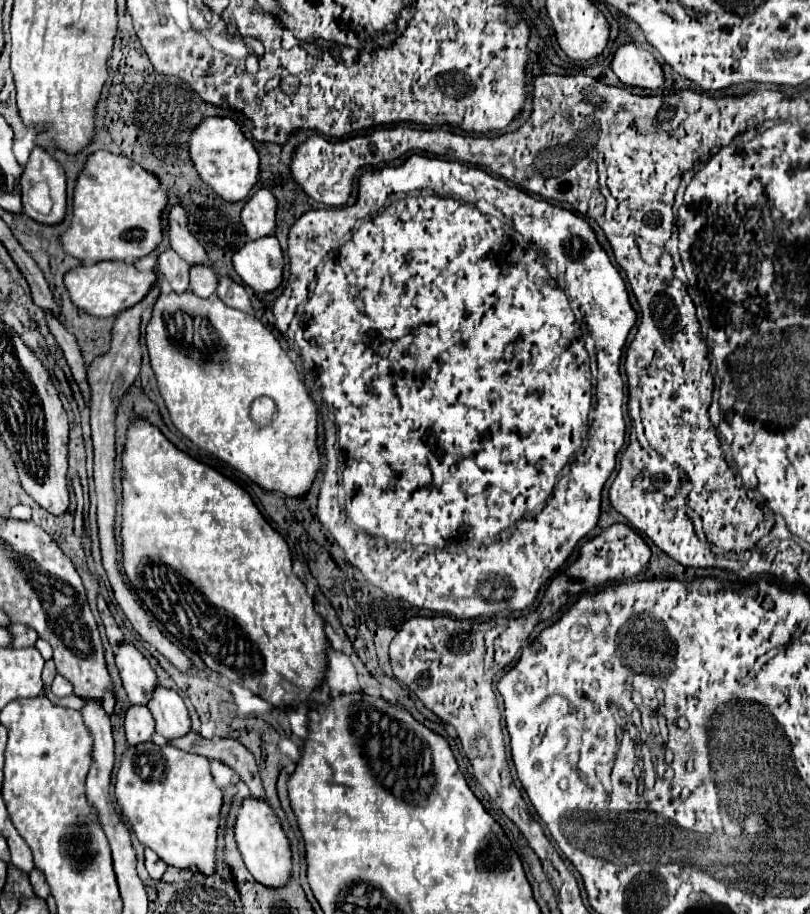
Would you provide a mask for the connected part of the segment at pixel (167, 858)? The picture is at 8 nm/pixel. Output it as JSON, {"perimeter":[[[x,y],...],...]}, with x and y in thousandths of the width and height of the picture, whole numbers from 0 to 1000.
{"perimeter":[[[211,814],[157,818],[144,845],[142,871],[169,919],[201,939],[206,947],[241,950],[251,958],[265,956],[275,867],[260,849],[256,829],[226,823]]]}

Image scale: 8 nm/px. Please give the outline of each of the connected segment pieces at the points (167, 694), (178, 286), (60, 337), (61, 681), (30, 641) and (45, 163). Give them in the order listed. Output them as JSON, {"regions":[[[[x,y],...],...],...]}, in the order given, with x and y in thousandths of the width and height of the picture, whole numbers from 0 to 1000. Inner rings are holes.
{"regions":[[[[196,751],[181,772],[194,790],[194,803],[199,803],[204,810],[216,810],[236,801],[231,772],[219,757]]],[[[209,271],[199,276],[191,284],[191,293],[211,311],[214,319],[223,322],[233,317],[233,289],[226,287],[223,280],[216,278],[216,274]]],[[[58,344],[58,350],[60,350],[60,359],[63,359],[63,365],[68,368],[68,372],[73,374],[80,392],[83,392],[83,398],[90,407],[90,414],[93,418],[98,420],[98,427],[102,431],[102,438],[105,442],[110,444],[110,420],[107,420],[107,400],[102,396],[102,389],[100,389],[100,383],[98,383],[98,376],[93,372],[90,365],[85,365],[85,361],[75,359],[70,352],[73,348],[65,346],[65,344]]],[[[75,737],[68,740],[65,748],[63,748],[63,757],[70,761],[70,764],[78,764],[78,761],[85,761],[90,759],[90,753],[88,753],[88,746],[80,744]]],[[[21,683],[21,685],[11,685],[11,689],[16,691],[16,707],[14,709],[31,709],[31,707],[41,707],[43,705],[43,689],[36,687],[36,685],[28,685],[28,683]]],[[[41,162],[36,171],[36,179],[26,193],[26,208],[28,208],[28,228],[31,234],[38,236],[46,245],[68,247],[75,245],[83,236],[83,204],[80,204],[80,188],[73,177],[65,175],[60,166],[53,162]],[[46,201],[56,201],[58,214],[63,219],[63,228],[43,228],[38,225],[38,208]]]]}

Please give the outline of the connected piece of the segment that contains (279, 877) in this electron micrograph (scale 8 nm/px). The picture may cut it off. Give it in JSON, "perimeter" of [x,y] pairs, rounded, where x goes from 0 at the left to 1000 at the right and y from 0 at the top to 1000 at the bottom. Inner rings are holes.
{"perimeter":[[[305,873],[300,877],[293,899],[290,899],[290,917],[293,917],[295,932],[307,950],[307,954],[312,956],[312,961],[320,967],[325,967],[330,972],[349,972],[349,967],[359,965],[359,956],[362,956],[359,921],[352,915],[342,891],[332,884],[330,877],[315,875],[315,873]]]}

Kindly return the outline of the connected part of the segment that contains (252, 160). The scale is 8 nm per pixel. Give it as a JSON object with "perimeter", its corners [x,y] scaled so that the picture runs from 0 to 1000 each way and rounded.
{"perimeter":[[[270,127],[253,129],[238,142],[233,158],[236,158],[233,168],[236,168],[236,175],[238,175],[246,193],[275,219],[298,221],[307,214],[307,210],[317,201],[317,193],[320,193],[320,168],[285,129],[270,129]]]}

